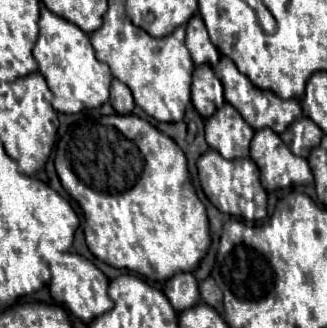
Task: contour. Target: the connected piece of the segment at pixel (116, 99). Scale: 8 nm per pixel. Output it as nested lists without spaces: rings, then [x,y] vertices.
[[[117,79],[111,83],[111,99],[109,99],[109,103],[111,103],[113,109],[115,109],[117,113],[121,113],[121,115],[131,113],[133,107],[135,107],[133,95],[131,95],[129,87],[123,85],[123,83],[119,83]]]

